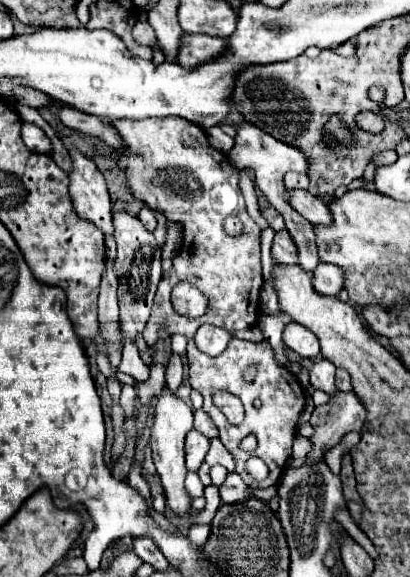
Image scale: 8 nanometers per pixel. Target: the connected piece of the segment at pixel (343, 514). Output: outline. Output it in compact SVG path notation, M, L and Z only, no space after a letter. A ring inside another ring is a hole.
M347 508L337 510L335 519L343 526L348 535L351 536L357 543L359 543L374 560L377 558L378 553L374 545L369 538L367 538L365 533L363 533L355 524Z

